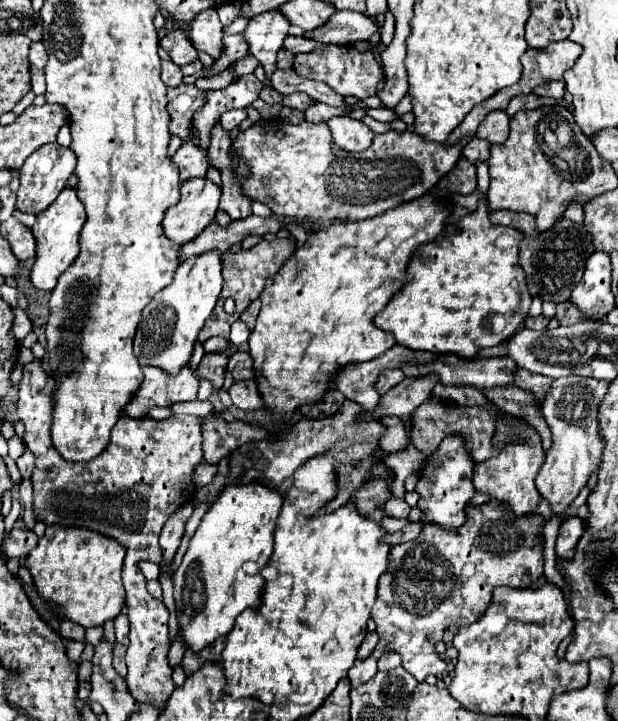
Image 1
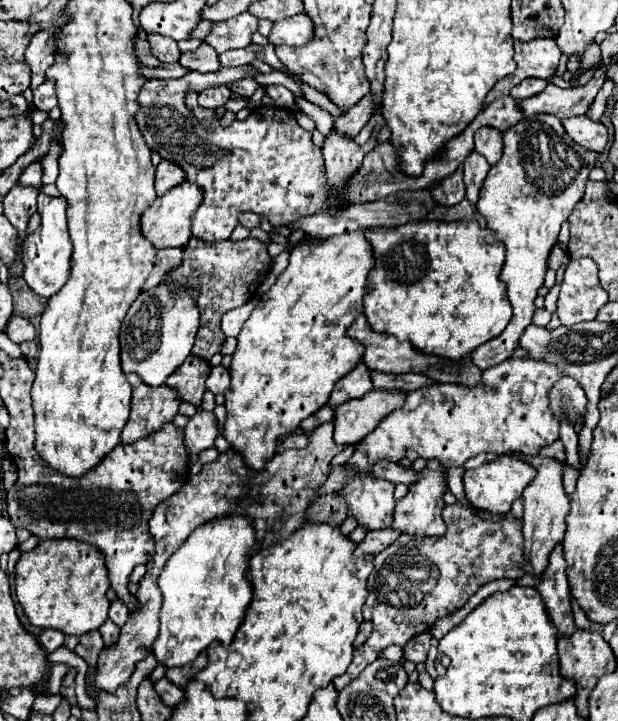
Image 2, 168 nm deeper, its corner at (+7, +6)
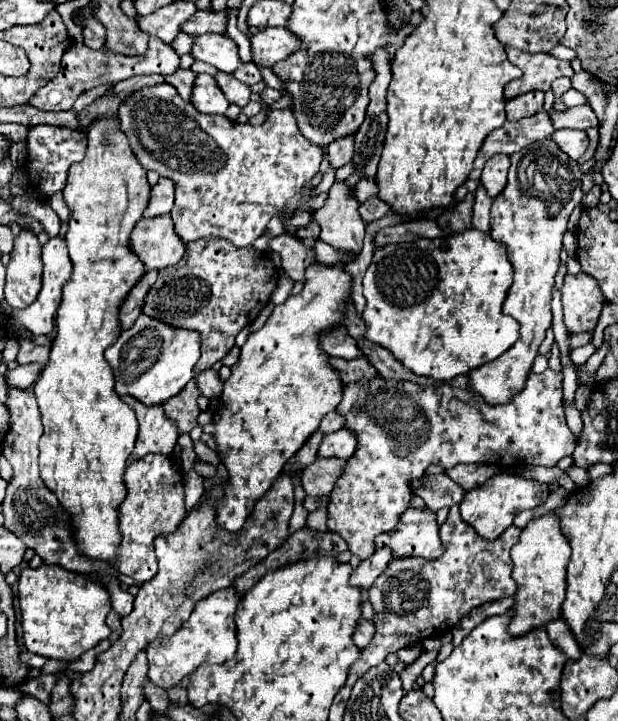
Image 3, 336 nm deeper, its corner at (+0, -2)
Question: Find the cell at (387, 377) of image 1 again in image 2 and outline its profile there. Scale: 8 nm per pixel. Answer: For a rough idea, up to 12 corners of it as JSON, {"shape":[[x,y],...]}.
{"shape":[[360,362],[340,378],[330,406],[362,398],[374,388],[372,370]]}

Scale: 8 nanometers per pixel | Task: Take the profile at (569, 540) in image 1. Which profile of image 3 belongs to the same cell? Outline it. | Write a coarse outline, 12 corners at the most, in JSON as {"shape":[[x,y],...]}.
{"shape":[[561,618],[547,624],[547,636],[567,660],[579,660],[581,650]]}

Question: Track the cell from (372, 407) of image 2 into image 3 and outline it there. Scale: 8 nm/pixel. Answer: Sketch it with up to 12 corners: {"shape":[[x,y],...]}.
{"shape":[[343,428],[323,436],[317,456],[347,460],[355,436]]}

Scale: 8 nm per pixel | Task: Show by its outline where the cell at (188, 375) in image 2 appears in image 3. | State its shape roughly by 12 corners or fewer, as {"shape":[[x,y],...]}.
{"shape":[[191,380],[167,404],[167,418],[181,434],[197,426],[199,388]]}

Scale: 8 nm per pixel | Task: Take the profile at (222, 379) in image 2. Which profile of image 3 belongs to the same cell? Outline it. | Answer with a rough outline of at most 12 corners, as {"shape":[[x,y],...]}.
{"shape":[[213,368],[199,372],[199,392],[203,396],[217,398],[223,390]]}

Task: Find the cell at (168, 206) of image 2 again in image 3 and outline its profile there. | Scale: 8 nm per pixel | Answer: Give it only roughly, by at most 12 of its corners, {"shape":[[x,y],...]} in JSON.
{"shape":[[169,214],[139,220],[129,248],[147,270],[185,254]]}

